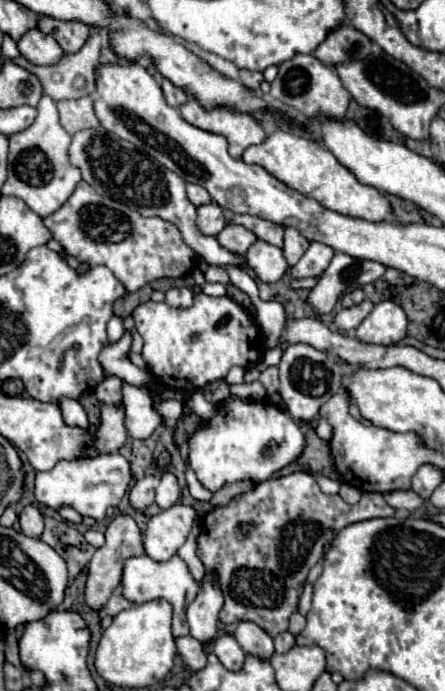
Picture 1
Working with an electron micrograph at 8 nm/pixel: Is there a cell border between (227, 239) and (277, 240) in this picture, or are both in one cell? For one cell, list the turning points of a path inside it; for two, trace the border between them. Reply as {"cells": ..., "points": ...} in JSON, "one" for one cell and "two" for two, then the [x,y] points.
{"cells":"two","points":[[229,222],[233,224],[237,223],[243,225],[245,226],[245,228],[252,230],[258,239]]}

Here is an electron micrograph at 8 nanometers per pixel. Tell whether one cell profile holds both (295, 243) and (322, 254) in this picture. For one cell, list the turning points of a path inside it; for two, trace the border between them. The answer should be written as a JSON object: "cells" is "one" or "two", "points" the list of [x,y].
{"cells":"two","points":[[290,267],[293,267],[295,266],[295,264],[297,264],[297,262],[301,259],[301,256],[307,251],[307,248],[309,248],[310,242]]}

